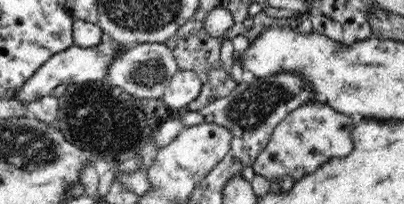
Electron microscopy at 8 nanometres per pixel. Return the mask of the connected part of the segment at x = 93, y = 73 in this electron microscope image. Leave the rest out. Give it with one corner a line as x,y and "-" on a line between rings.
110,39
109,42
103,41
95,47
82,48
74,45
65,51
59,52
57,55
51,56
35,73
33,73
23,87
19,89
17,99
23,103
31,103
33,100
50,96
53,90
62,83
85,83
96,80
106,80
111,64
130,49
131,45
123,45
116,43

